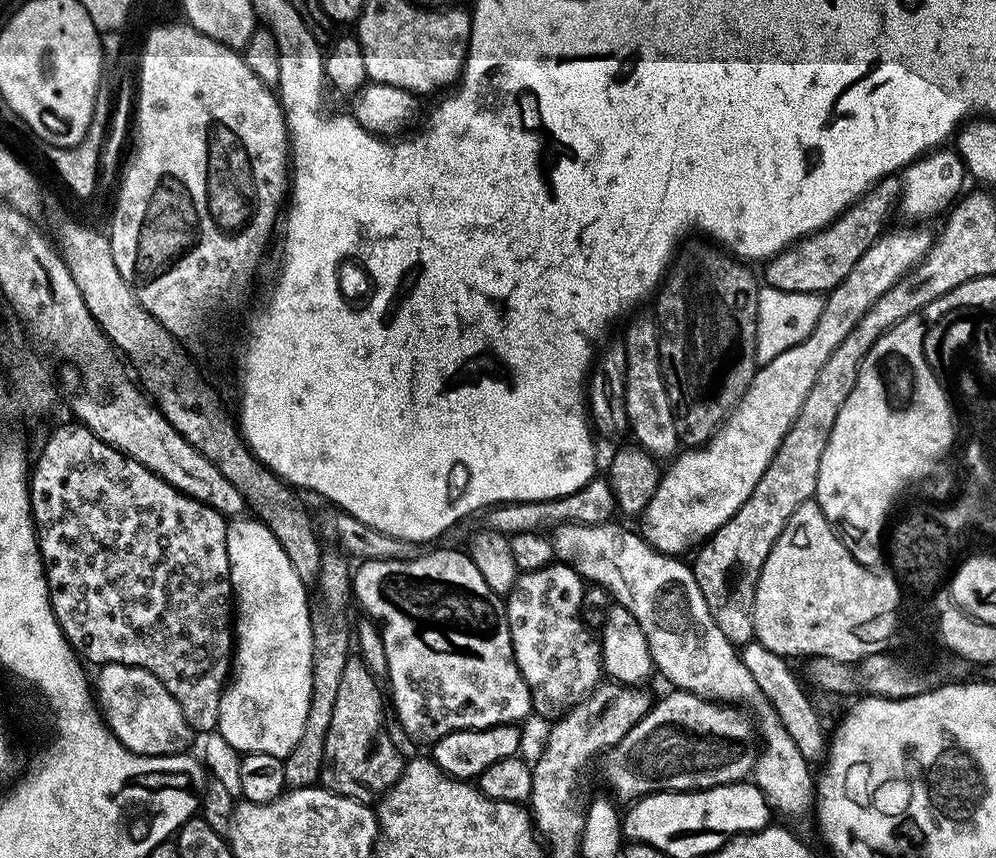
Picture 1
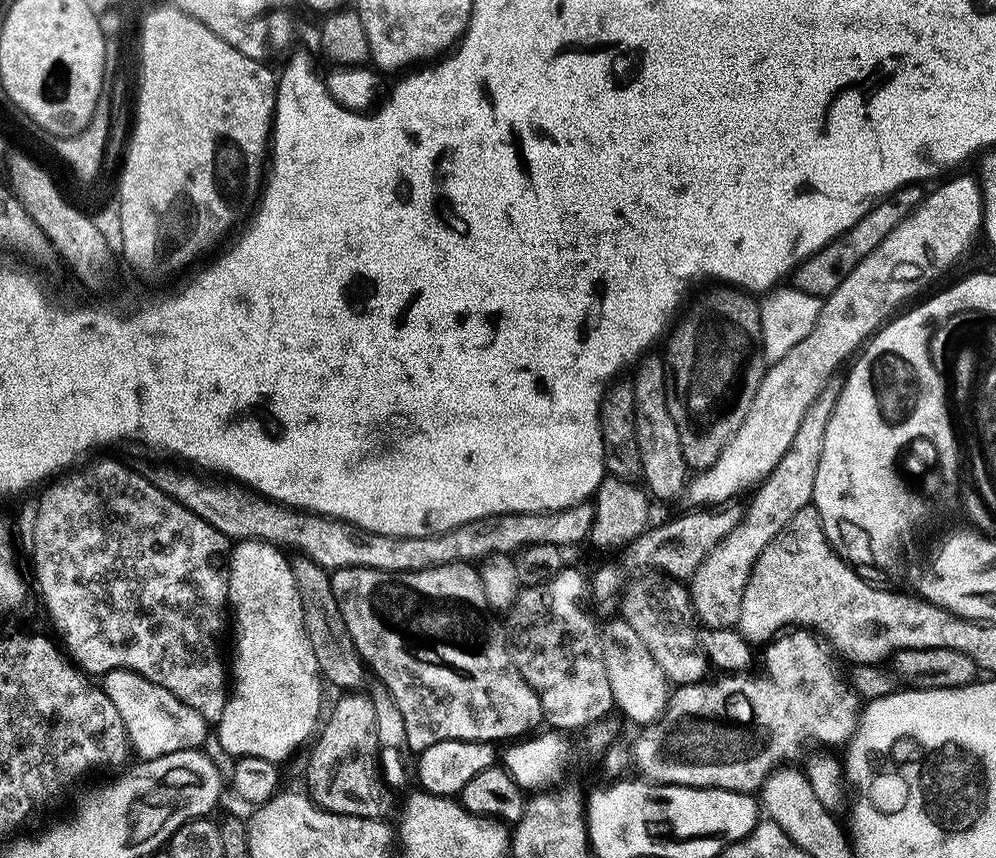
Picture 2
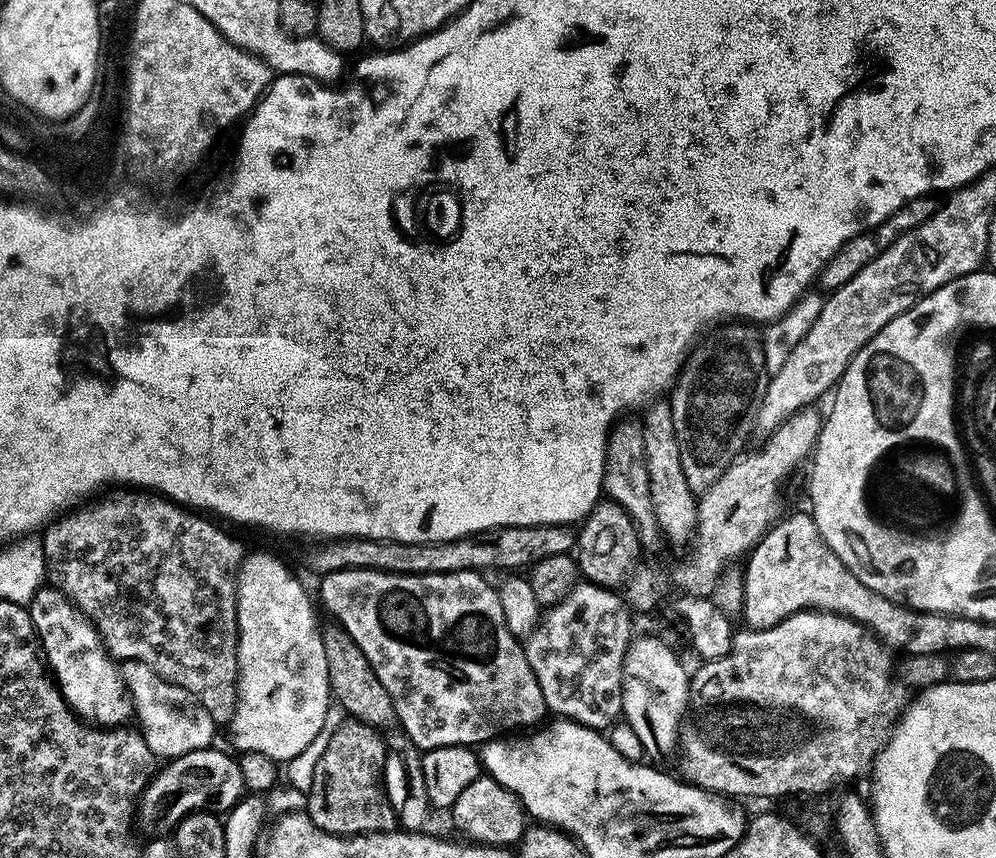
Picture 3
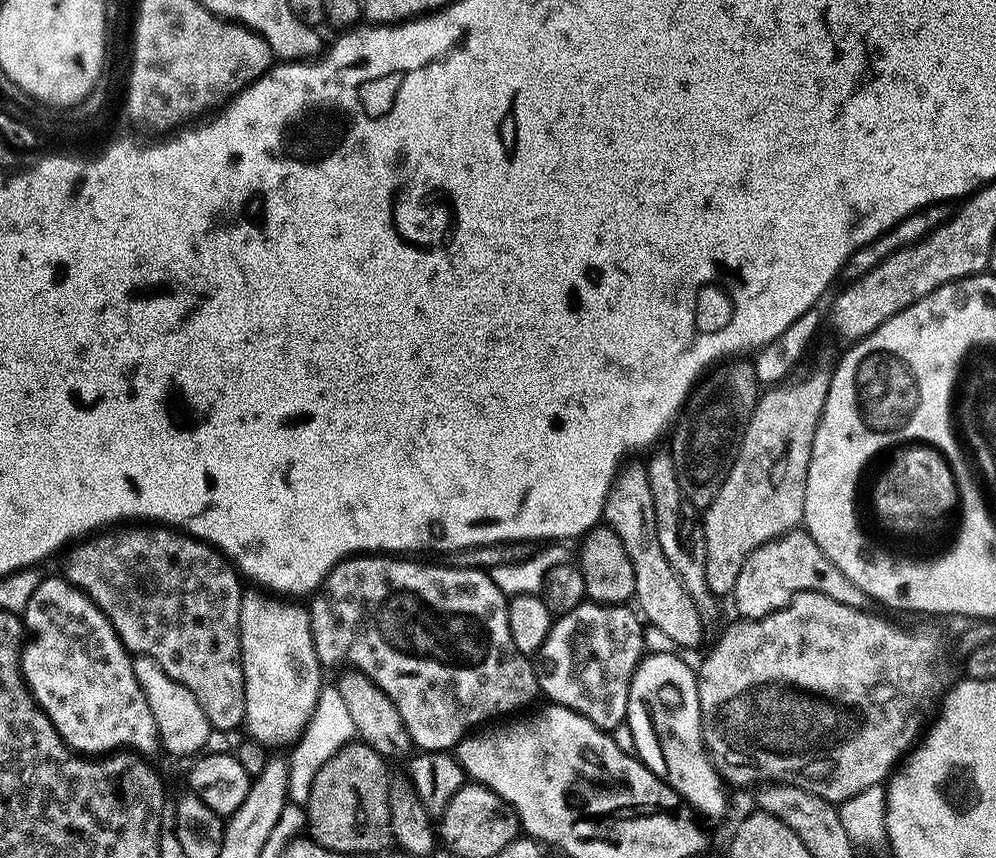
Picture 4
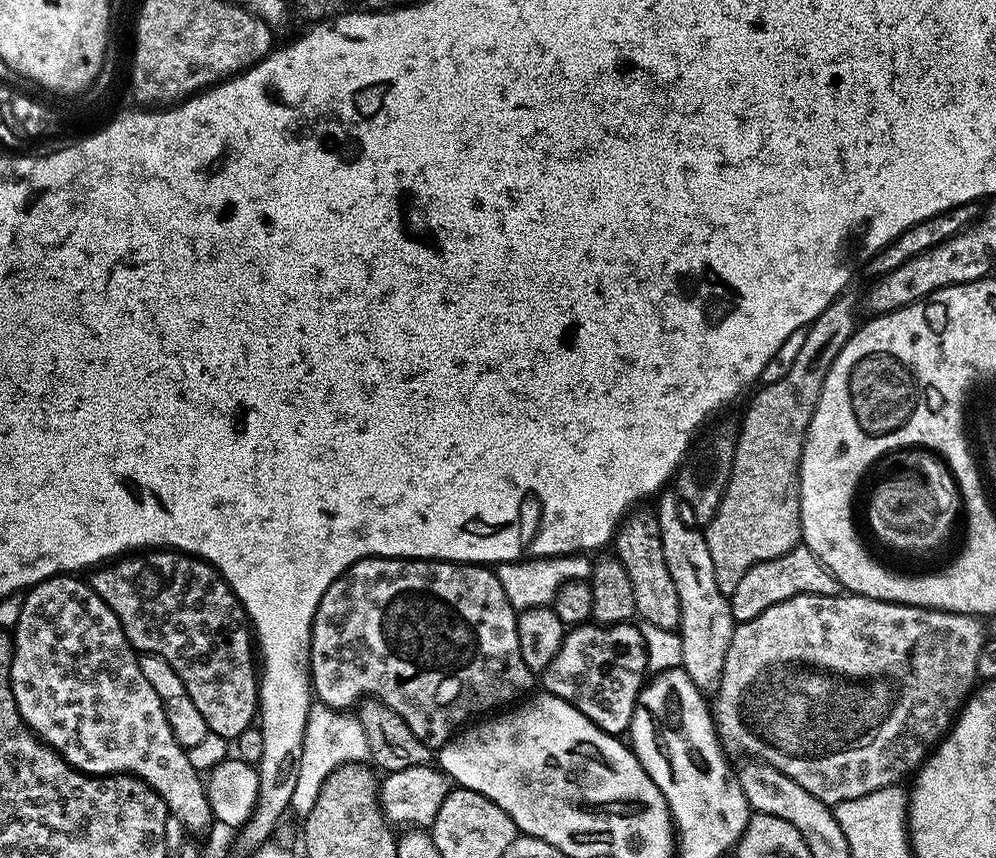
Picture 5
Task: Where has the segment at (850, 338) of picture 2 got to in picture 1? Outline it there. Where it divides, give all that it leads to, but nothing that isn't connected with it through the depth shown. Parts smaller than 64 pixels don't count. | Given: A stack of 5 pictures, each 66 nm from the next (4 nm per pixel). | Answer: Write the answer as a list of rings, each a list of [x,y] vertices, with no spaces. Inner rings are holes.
[[[891,232],[876,241],[862,262],[854,266],[850,278],[824,300],[822,318],[818,326],[814,326],[814,334],[810,334],[806,342],[786,350],[786,354],[778,354],[774,362],[757,371],[746,398],[742,398],[736,411],[708,444],[685,451],[671,461],[672,469],[663,475],[642,517],[642,535],[653,548],[665,556],[683,557],[683,552],[711,540],[722,526],[736,517],[742,506],[746,506],[786,434],[790,434],[802,406],[806,406],[806,398],[810,398],[810,390],[814,390],[822,366],[826,366],[834,350],[854,334],[858,322],[862,322],[874,302],[909,276],[934,243],[933,233]]]

